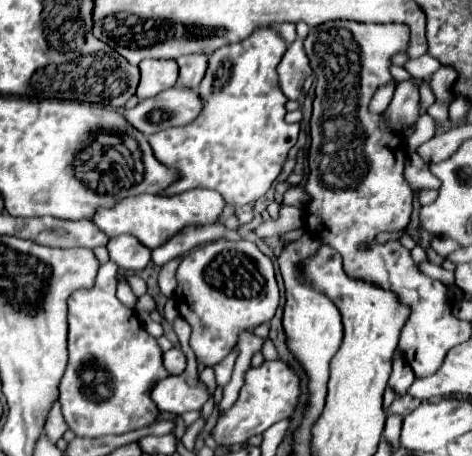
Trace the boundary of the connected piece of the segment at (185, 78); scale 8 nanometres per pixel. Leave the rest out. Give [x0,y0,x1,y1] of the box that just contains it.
[177,55,207,89]

